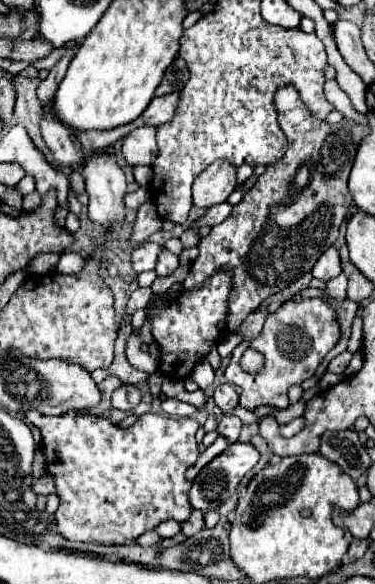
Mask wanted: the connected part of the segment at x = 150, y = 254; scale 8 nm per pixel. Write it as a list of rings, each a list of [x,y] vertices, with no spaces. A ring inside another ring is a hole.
[[[145,242],[137,248],[131,250],[131,264],[135,272],[145,272],[145,270],[153,270],[157,264],[157,254],[159,254],[159,244],[153,242]]]

